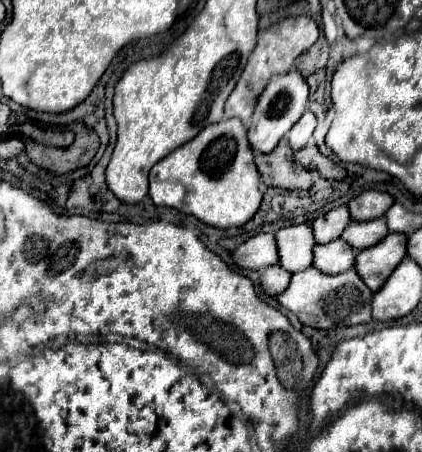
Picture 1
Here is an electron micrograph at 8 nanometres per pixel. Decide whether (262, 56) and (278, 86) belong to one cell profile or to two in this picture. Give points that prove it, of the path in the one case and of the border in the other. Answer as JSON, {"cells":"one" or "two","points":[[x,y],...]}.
{"cells":"two","points":[[247,127],[252,121],[259,97],[269,84],[269,81],[275,75],[282,75],[293,69]]}

